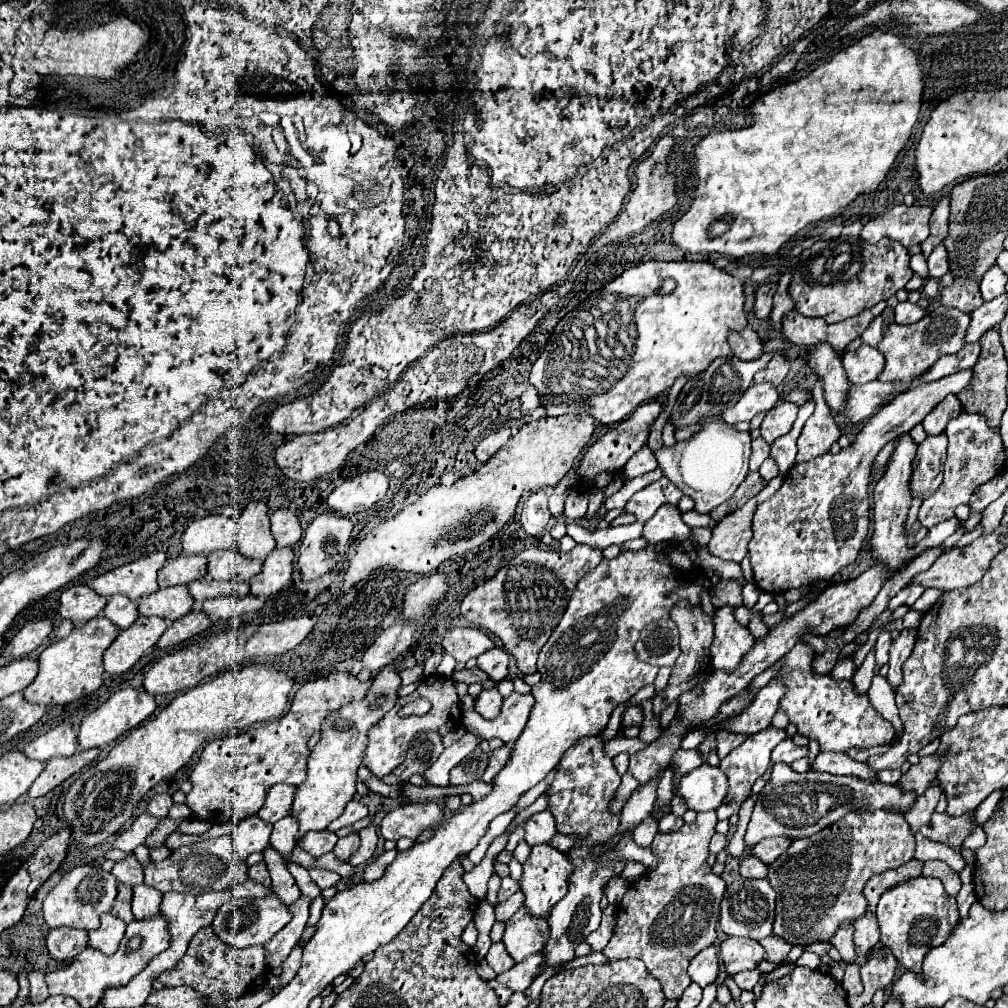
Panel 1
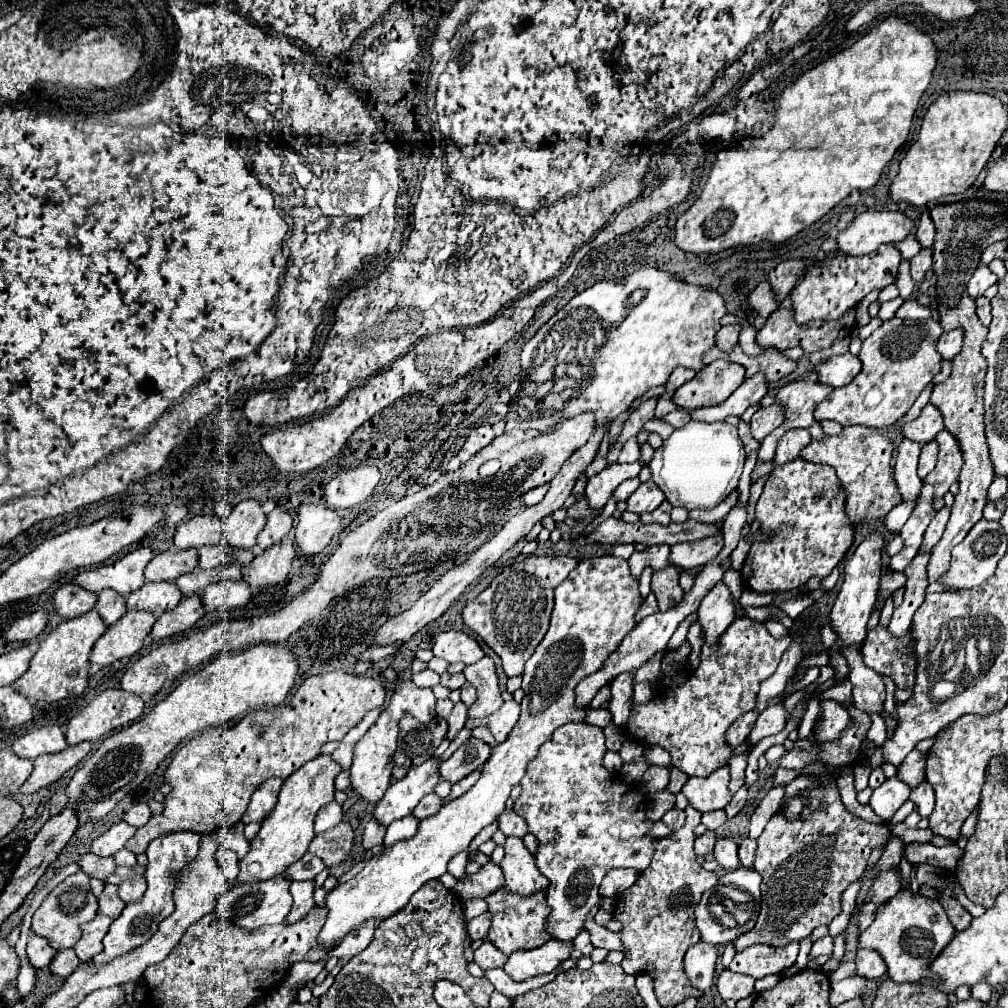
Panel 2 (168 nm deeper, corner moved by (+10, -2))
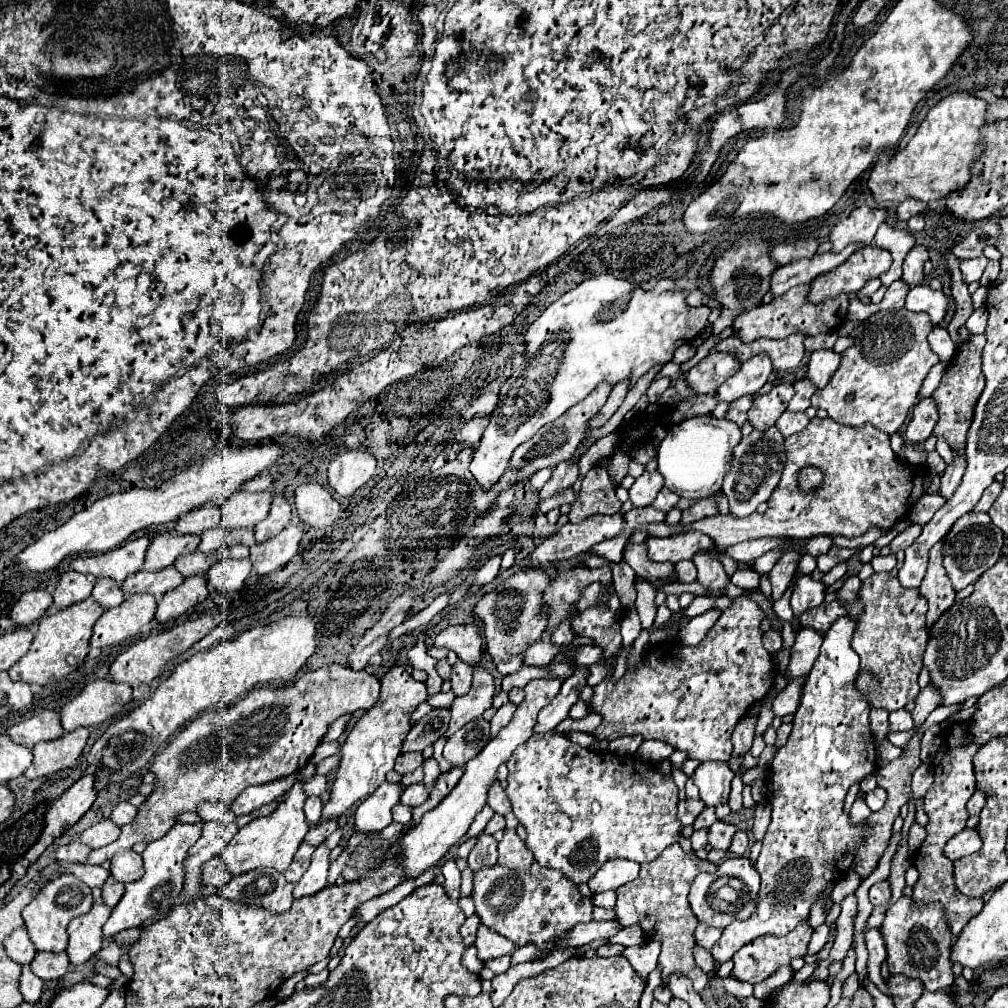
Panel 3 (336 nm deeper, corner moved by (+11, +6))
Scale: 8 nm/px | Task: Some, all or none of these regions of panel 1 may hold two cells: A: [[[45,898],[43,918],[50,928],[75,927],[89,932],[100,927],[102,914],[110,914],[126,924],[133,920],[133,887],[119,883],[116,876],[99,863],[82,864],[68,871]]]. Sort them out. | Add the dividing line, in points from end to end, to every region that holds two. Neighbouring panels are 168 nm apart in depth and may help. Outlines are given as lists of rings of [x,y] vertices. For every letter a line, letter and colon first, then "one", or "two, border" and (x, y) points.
A: two, border (119, 883), (115, 899), (109, 910), (110, 913)

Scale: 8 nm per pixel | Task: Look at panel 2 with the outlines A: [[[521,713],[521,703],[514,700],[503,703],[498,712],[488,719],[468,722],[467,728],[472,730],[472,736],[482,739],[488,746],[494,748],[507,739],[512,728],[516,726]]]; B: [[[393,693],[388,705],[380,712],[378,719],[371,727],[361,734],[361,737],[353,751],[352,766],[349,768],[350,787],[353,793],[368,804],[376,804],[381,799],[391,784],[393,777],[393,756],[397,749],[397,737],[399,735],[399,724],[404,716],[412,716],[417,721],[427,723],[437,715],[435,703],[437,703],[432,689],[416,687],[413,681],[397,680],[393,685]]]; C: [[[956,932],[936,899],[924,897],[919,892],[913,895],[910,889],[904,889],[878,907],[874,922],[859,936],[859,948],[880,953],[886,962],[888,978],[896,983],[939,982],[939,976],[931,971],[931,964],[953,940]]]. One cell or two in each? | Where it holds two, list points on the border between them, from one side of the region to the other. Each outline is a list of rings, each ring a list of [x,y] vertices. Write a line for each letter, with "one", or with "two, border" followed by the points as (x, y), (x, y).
A: two, border (472, 730), (478, 725), (484, 724), (497, 744)
B: one
C: one

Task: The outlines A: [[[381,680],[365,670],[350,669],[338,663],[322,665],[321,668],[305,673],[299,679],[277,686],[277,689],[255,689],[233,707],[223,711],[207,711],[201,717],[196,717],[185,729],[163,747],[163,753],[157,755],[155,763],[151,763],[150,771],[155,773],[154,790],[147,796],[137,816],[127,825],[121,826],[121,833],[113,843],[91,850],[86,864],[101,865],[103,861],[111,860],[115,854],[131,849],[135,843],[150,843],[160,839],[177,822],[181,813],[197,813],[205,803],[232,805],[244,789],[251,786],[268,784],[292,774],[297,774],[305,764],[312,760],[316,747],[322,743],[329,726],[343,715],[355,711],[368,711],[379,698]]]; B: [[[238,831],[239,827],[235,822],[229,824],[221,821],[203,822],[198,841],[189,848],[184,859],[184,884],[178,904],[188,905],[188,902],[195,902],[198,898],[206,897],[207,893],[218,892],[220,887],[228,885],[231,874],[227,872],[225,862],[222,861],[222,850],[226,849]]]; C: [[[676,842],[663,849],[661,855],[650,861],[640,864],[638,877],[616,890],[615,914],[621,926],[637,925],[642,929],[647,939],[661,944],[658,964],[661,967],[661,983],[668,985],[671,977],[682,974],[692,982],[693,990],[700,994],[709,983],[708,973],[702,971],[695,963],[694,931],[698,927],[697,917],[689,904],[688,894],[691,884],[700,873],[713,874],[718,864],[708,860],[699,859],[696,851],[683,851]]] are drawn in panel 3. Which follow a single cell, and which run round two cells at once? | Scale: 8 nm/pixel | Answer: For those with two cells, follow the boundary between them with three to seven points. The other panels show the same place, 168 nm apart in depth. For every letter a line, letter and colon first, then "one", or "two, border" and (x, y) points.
A: one
B: two, border (221, 855), (212, 856), (200, 867), (201, 883), (207, 892)
C: one

